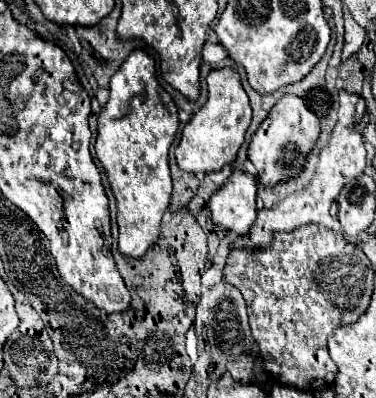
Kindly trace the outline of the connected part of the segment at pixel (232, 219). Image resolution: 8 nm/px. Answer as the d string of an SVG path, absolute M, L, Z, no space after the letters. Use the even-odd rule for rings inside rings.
M234 170L228 182L210 198L212 222L236 234L248 234L256 220L256 178Z

